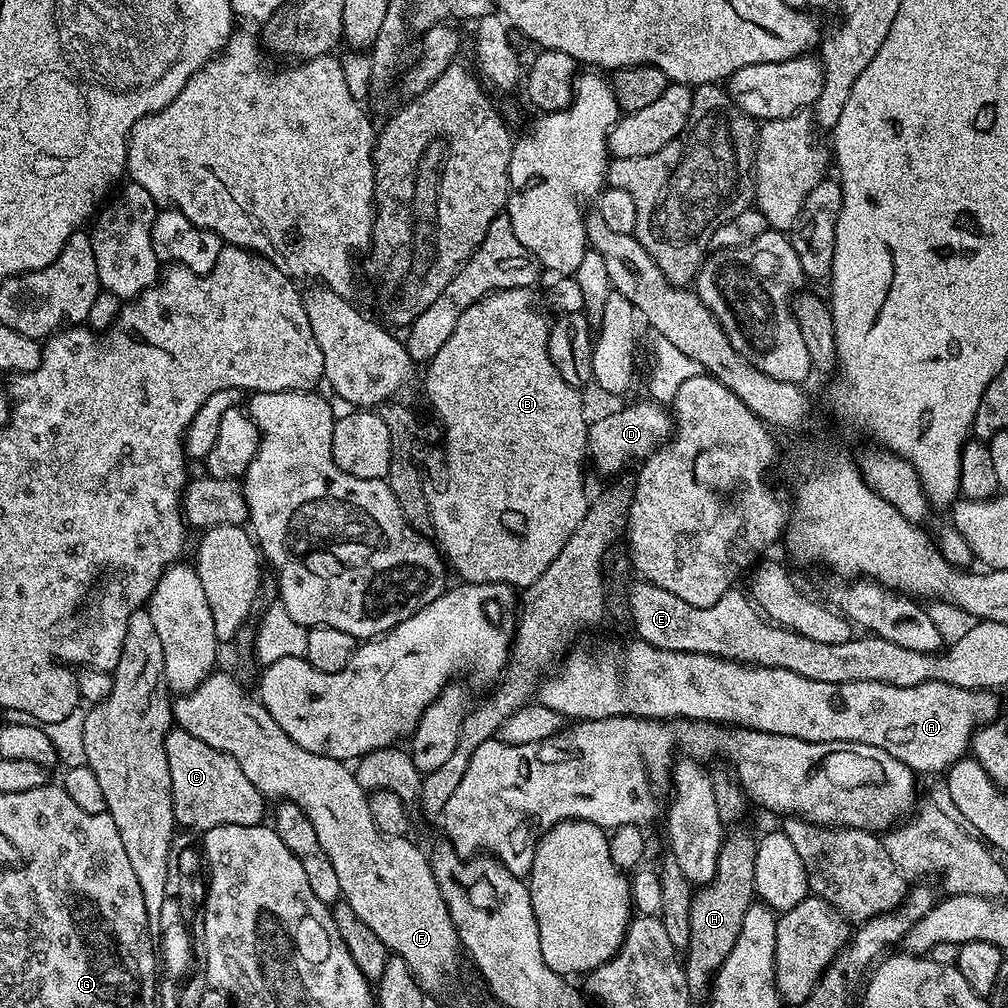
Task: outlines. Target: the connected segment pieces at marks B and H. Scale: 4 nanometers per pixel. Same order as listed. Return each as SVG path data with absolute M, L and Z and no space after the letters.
M504 288L500 292L492 292L484 296L462 318L458 318L458 326L454 326L454 334L446 338L442 350L427 361L428 373L424 376L424 388L428 391L428 400L434 411L440 415L444 423L444 465L440 468L440 476L444 481L437 492L428 492L428 514L430 528L436 531L435 539L446 557L447 563L461 577L461 581L470 584L506 584L527 590L532 587L542 574L546 574L546 566L558 558L558 550L570 542L570 534L578 530L582 518L586 518L586 510L590 503L590 495L584 489L584 472L580 467L586 464L588 455L588 420L583 416L582 396L554 366L548 349L549 317L536 312L532 305L533 293L526 288Z
M736 826L736 828L725 835L724 841L720 846L718 854L718 870L714 870L714 878L708 884L699 885L695 889L692 905L690 906L690 942L683 957L682 963L684 973L686 974L686 982L688 983L689 997L701 998L709 995L712 987L712 977L716 975L716 971L722 966L722 962L726 962L726 958L730 958L730 950L734 950L734 942L738 942L738 934L742 930L742 922L746 918L746 910L754 903L756 896L756 887L754 886L754 858L756 857L757 837L752 837L752 832L748 828L740 828L744 826Z

